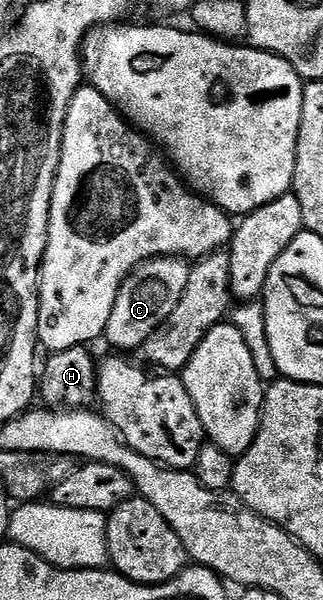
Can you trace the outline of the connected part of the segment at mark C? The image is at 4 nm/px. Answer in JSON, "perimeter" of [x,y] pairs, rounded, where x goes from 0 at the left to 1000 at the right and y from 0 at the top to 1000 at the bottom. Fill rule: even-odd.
{"perimeter":[[[557,428],[508,432],[452,432],[433,438],[381,468],[368,482],[368,495],[356,495],[356,508],[344,515],[344,528],[331,535],[322,570],[337,570],[350,582],[375,588],[421,587],[529,528],[529,515],[554,508],[554,495],[567,495],[567,482],[579,482],[579,462],[588,440]]]}

